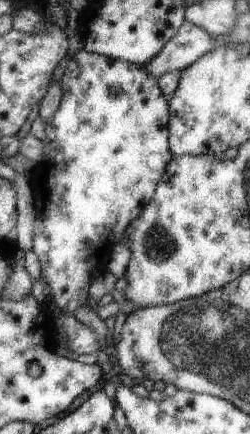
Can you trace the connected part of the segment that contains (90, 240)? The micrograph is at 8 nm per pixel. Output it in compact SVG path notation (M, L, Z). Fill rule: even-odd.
M85 49L80 50L69 61L67 68L60 81L62 99L59 108L55 111L51 122L45 125L45 145L44 156L41 162L37 162L35 168L30 173L30 185L35 198L34 208L36 210L33 246L37 258L40 260L42 268L41 276L47 282L50 290L47 303L53 302L57 304L63 312L71 312L74 314L83 303L88 302L90 298L89 287L94 274L100 267L107 266L112 257L112 250L117 244L122 242L123 235L127 225L142 211L154 196L156 186L165 172L168 162L174 157L169 148L169 129L168 120L170 117L169 101L163 94L158 83L158 78L151 76L145 69L144 65L136 65L121 59L109 59L105 55L97 55L87 52ZM119 90L119 95L114 96L112 91Z

